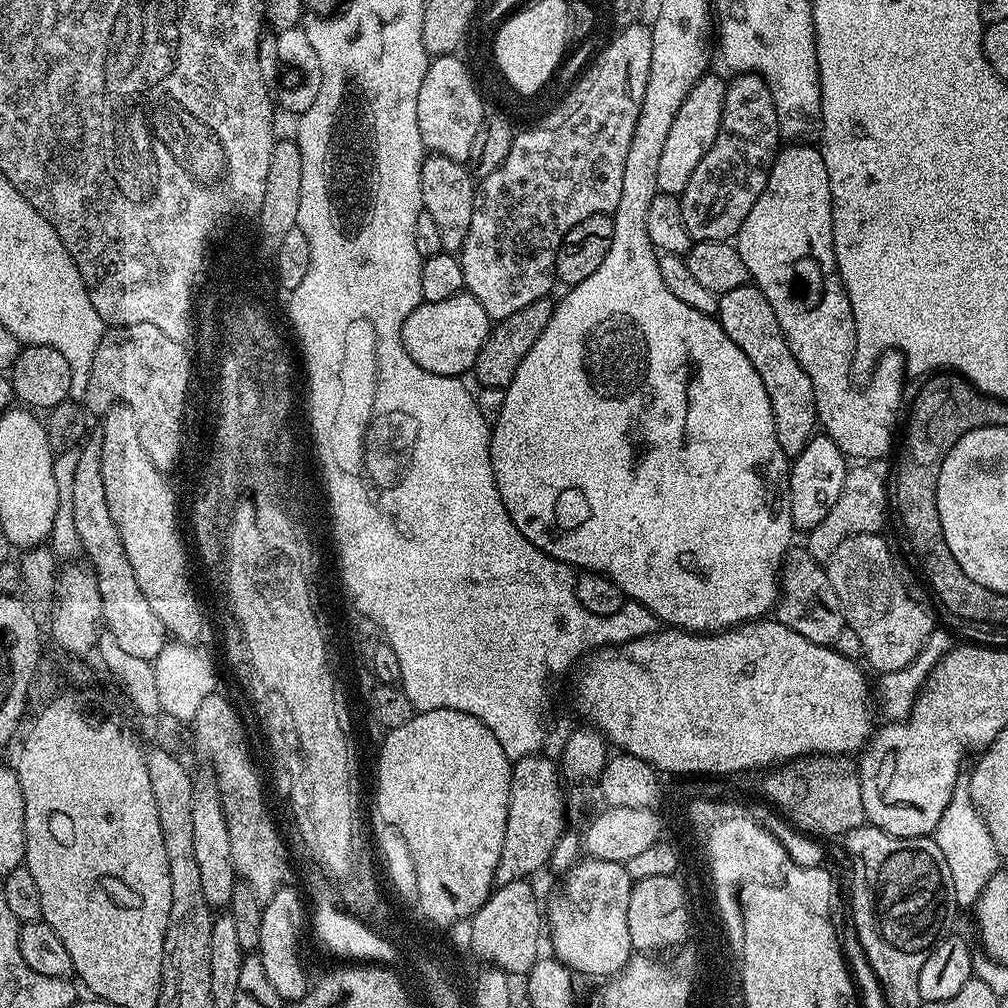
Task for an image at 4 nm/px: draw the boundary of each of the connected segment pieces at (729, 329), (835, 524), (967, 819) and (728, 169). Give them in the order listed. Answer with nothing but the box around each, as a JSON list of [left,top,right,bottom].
[[718,282,817,458],[806,466,890,562],[934,787,1002,905],[679,74,782,241]]

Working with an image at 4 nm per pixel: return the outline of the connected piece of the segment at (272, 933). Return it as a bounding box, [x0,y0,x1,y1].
[258,886,310,1002]

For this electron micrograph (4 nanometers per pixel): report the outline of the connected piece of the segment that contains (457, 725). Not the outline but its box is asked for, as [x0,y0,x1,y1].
[374,710,513,928]

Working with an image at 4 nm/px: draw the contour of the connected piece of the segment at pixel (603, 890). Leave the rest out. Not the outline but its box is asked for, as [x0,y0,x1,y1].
[546,858,634,978]

